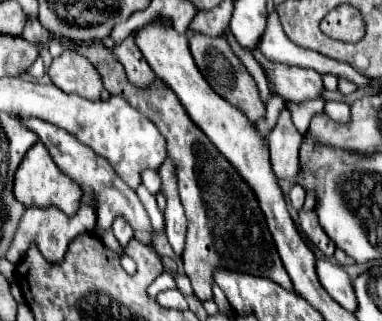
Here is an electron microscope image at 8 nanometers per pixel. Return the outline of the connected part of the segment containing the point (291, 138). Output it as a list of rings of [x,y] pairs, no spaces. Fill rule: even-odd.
[[[284,108],[278,124],[268,134],[270,162],[278,180],[292,180],[298,174],[298,148],[302,134],[294,128],[290,112]]]

